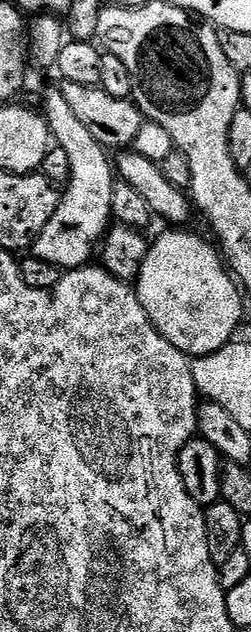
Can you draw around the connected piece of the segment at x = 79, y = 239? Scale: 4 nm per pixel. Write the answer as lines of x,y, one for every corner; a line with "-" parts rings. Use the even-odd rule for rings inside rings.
62,88
49,90
43,101
47,106
42,106
41,112
51,126
54,144
69,155
71,177
65,183
53,219
45,223
41,235
35,240
33,253
34,256
45,259
45,263
53,263
64,271
82,269
90,262
87,260
94,253
96,256
101,242
112,228
111,208
117,173
113,168
112,158
111,161
107,158
108,150
100,141
93,139
89,127
85,127
85,123
77,119
77,114
69,107

